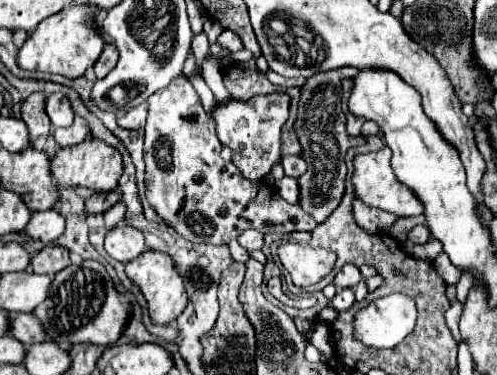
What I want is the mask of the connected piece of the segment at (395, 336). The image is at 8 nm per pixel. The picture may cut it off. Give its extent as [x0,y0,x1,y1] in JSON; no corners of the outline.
[354,295,414,349]

